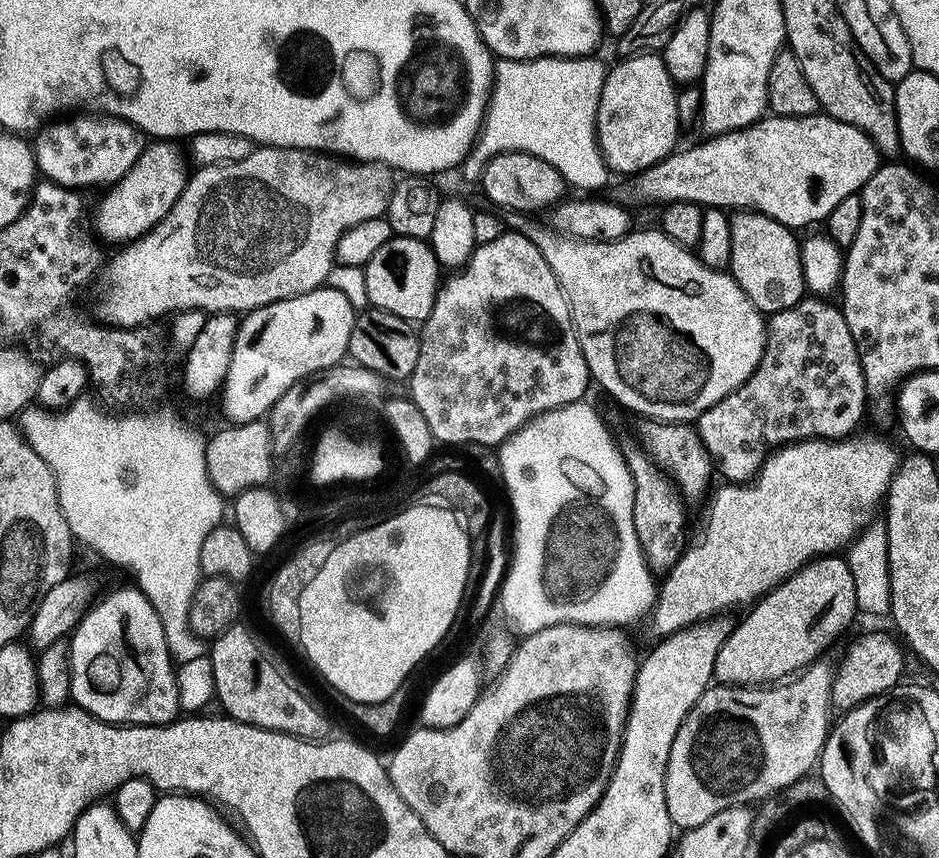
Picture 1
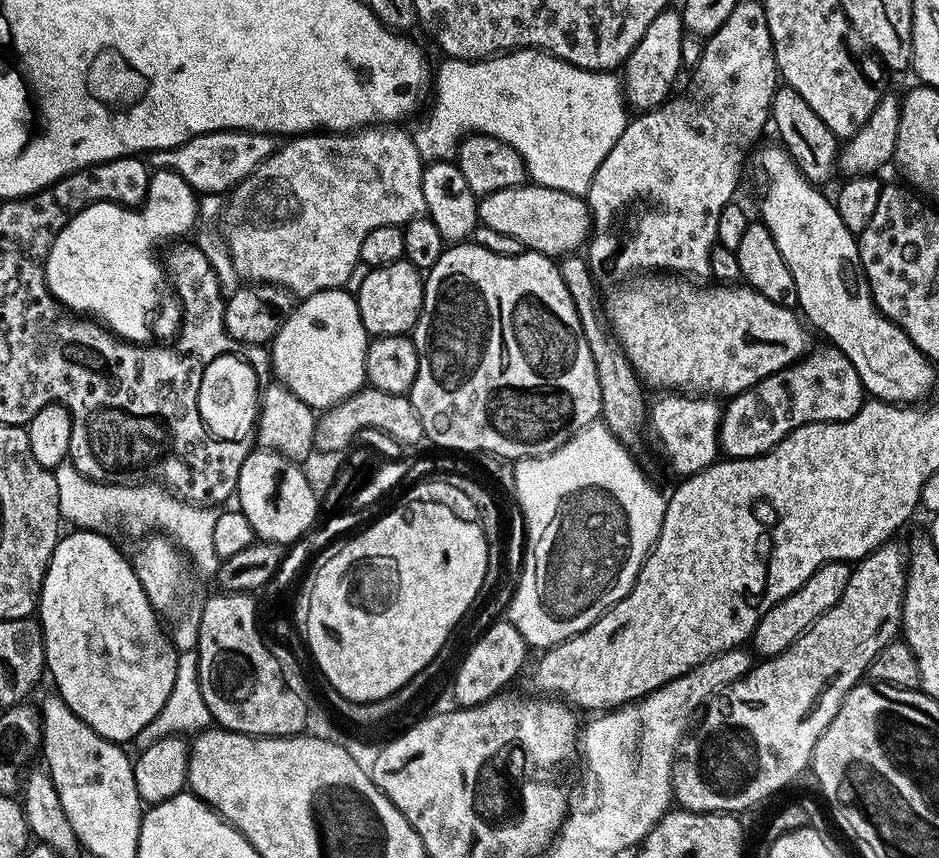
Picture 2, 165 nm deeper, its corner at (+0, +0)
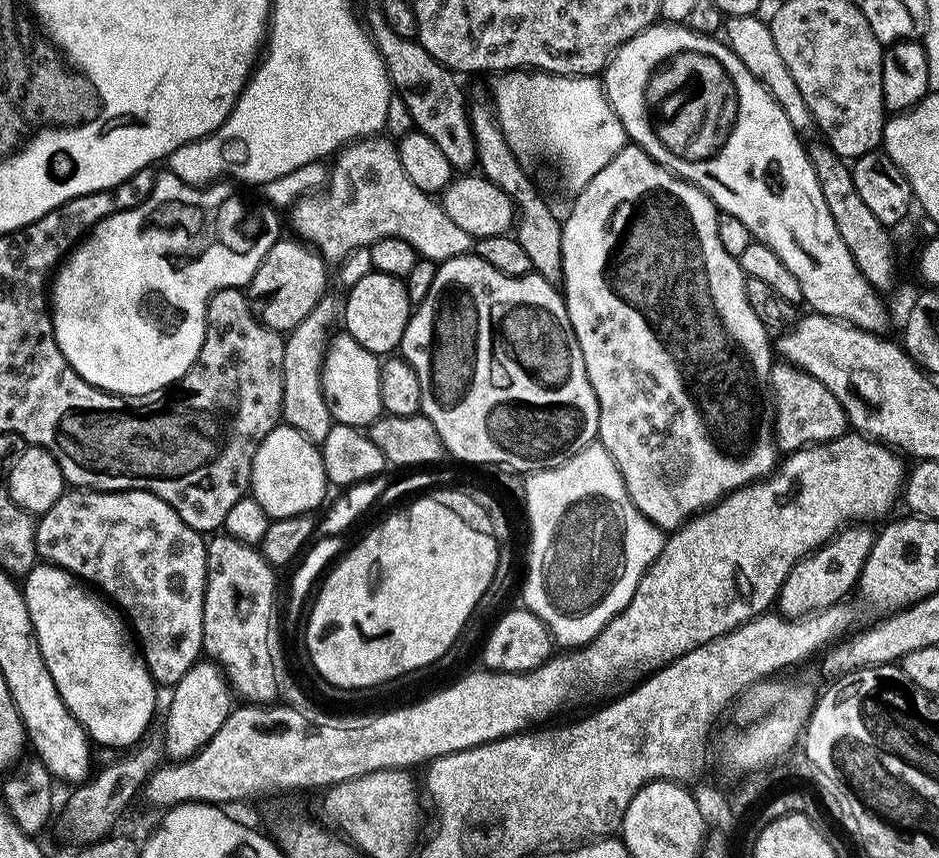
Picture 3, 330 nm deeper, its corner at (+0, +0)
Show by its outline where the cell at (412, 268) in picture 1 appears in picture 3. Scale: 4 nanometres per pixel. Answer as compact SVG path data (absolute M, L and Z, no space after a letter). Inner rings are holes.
M370 271L358 284L347 289L342 300L342 328L366 350L377 354L392 354L399 349L400 339L414 311L408 296L408 285L399 276Z

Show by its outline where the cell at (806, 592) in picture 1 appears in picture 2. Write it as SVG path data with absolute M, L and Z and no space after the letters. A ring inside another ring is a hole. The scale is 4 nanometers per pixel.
M844 562L824 564L794 594L790 594L782 602L775 604L758 622L750 641L755 655L760 658L777 656L790 647L796 639L809 628L822 614L829 612L838 602L842 590L850 582L852 568Z

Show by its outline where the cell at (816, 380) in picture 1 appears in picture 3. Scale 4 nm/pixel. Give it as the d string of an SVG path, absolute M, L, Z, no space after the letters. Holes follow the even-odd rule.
M773 363L771 390L776 413L776 447L781 453L791 454L809 444L825 444L849 431L850 425L838 398L818 378L796 365Z

